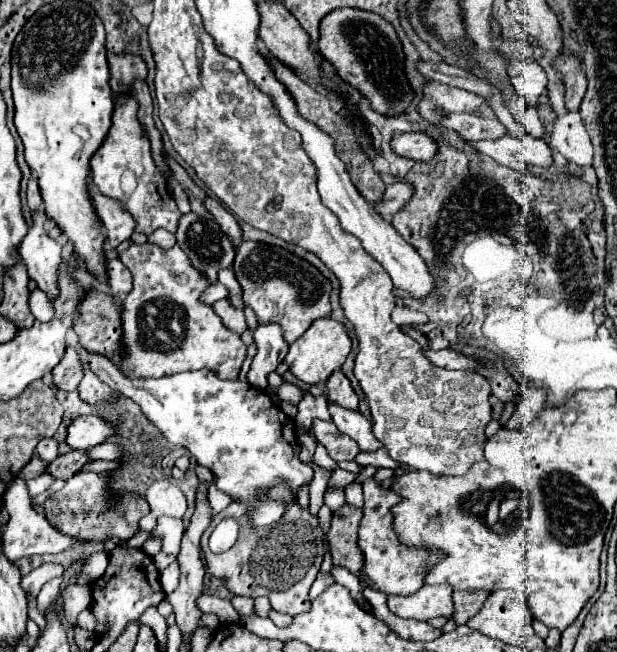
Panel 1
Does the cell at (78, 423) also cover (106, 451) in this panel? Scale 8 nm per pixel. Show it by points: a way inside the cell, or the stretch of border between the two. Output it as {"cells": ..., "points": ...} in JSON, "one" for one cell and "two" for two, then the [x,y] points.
{"cells":"two","points":[[85,451],[88,451],[90,448],[93,448],[98,444],[103,444],[107,440],[110,440]]}

